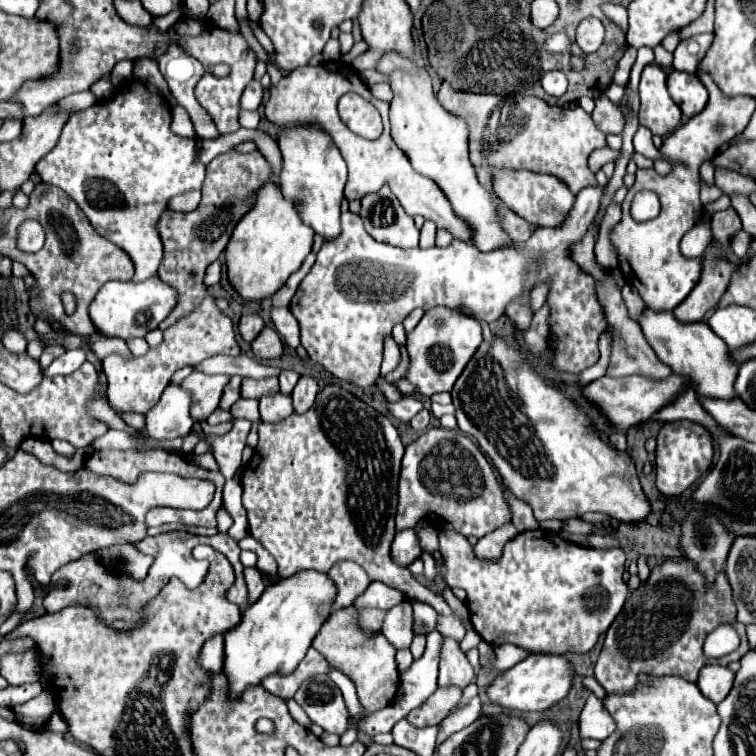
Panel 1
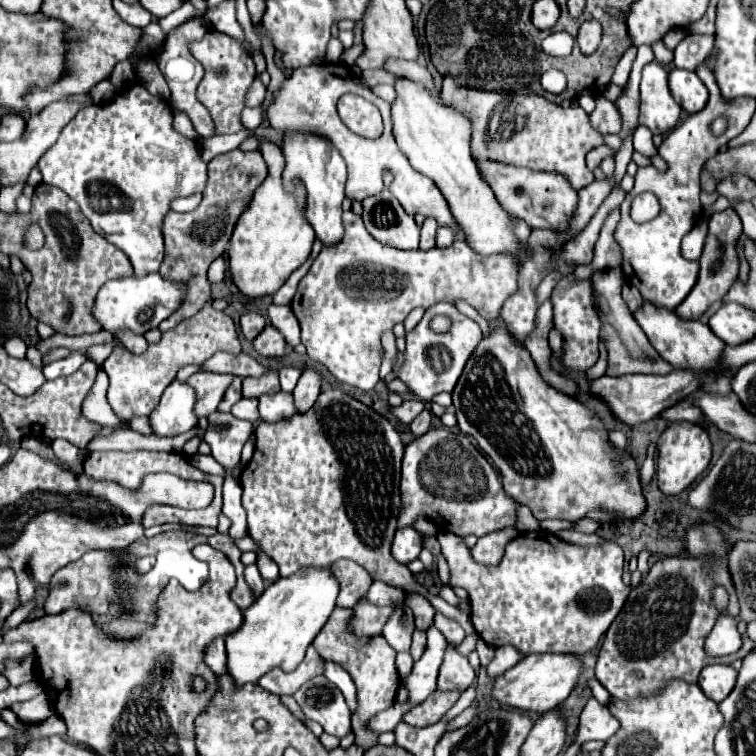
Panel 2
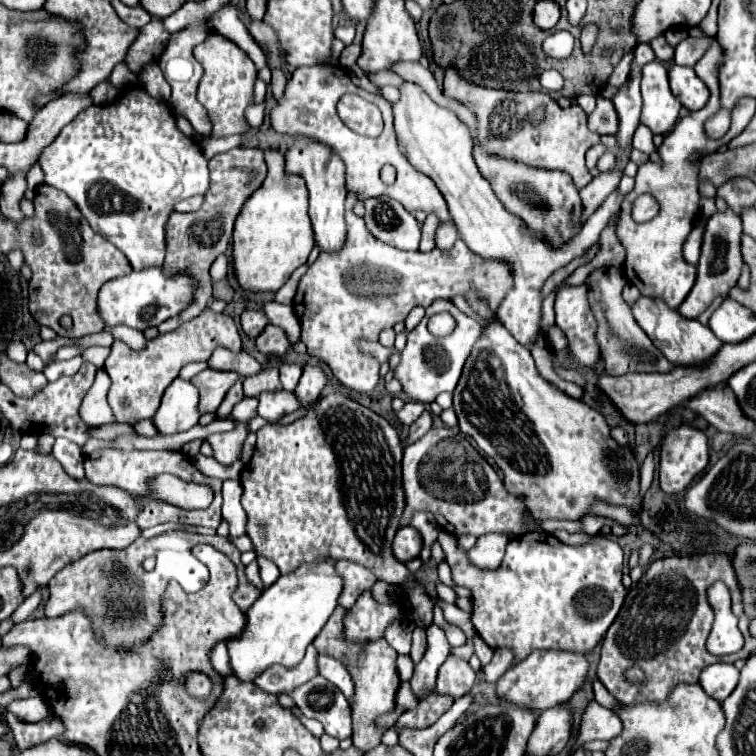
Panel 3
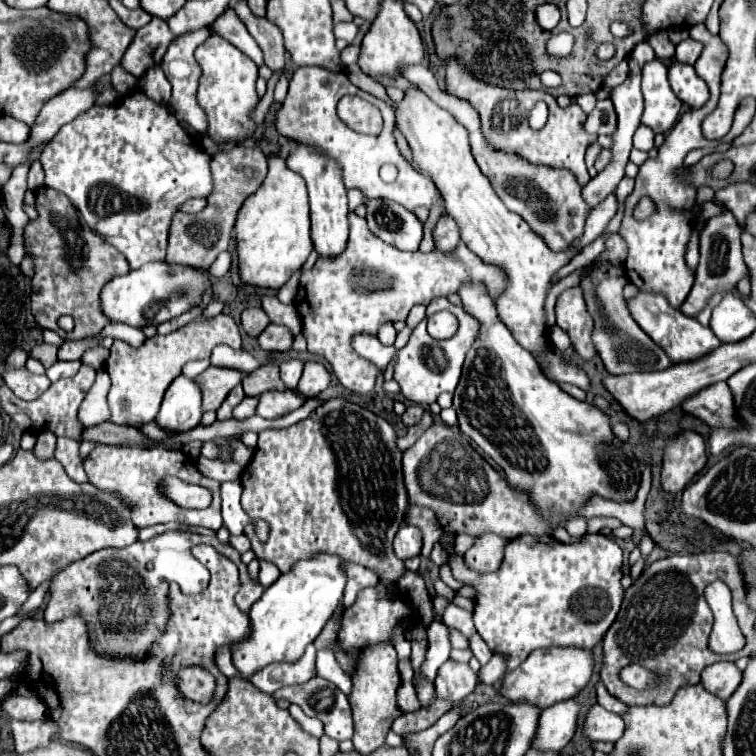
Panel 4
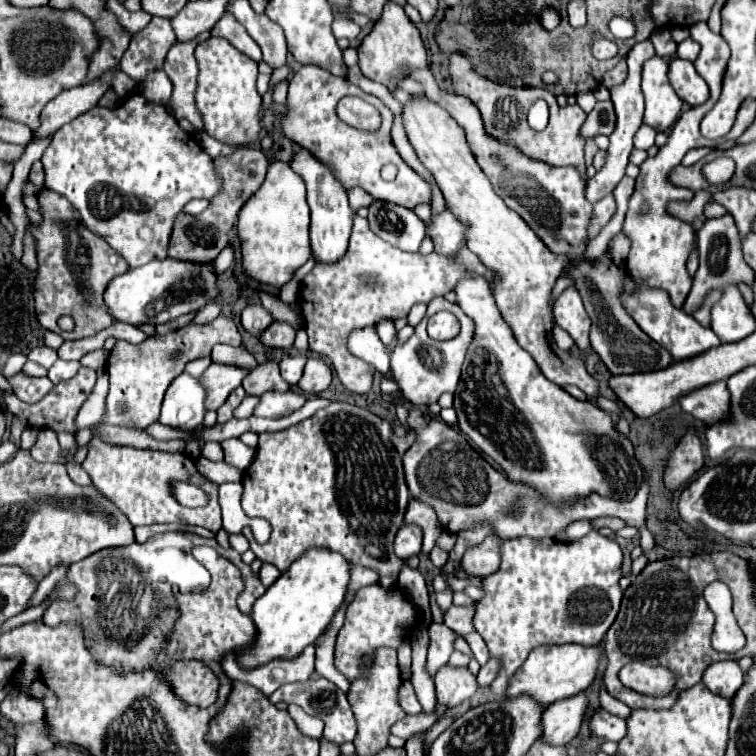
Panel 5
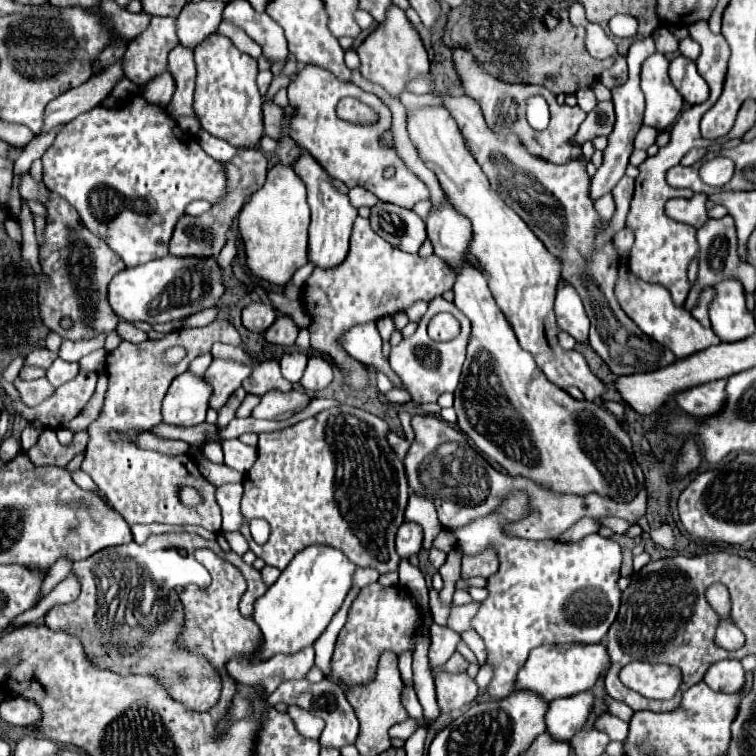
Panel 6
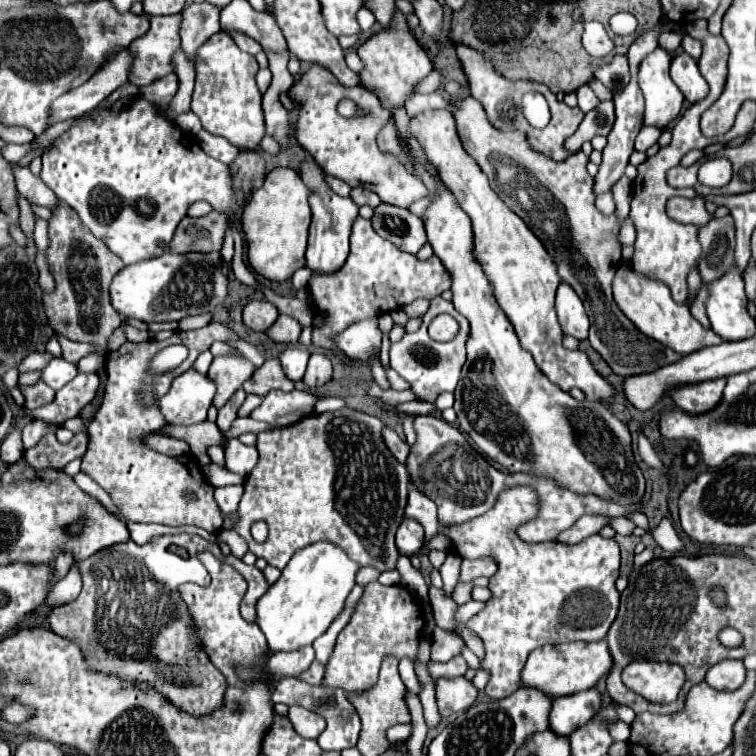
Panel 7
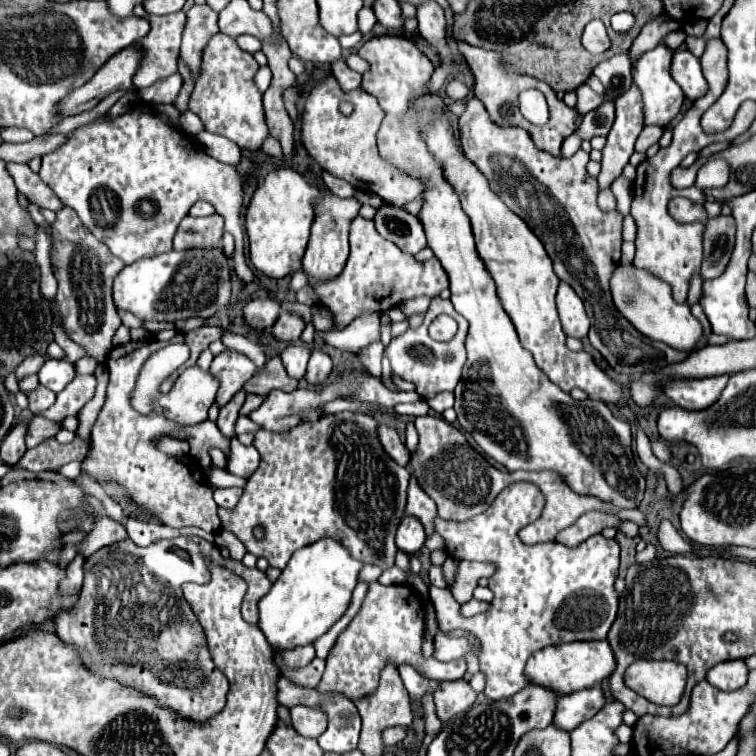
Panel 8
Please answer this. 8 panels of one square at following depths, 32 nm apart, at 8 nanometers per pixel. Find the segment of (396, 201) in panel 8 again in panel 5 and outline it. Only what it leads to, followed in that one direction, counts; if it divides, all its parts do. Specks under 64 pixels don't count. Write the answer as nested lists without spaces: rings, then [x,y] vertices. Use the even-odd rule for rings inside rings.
[[[302,66],[288,86],[288,100],[286,100],[288,112],[282,118],[282,132],[294,140],[298,146],[310,150],[320,162],[330,166],[332,174],[342,182],[346,190],[360,186],[368,194],[372,194],[376,200],[392,202],[404,208],[414,208],[420,202],[430,202],[430,186],[426,180],[422,180],[414,170],[408,168],[408,164],[398,156],[392,140],[390,140],[390,128],[392,128],[392,112],[372,94],[362,92],[352,82],[338,78],[330,74],[328,70],[320,66]],[[344,96],[358,96],[366,102],[370,102],[378,112],[382,114],[382,124],[378,130],[360,130],[352,128],[346,122],[342,122],[336,116],[336,104]],[[386,164],[394,164],[398,168],[398,176],[392,182],[382,180],[380,170]]]

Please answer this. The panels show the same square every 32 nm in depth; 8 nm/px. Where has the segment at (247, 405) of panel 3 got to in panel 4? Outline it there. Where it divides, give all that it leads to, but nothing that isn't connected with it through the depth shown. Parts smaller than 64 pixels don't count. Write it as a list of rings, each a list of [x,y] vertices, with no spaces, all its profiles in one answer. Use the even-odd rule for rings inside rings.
[[[246,396],[246,398],[234,408],[234,418],[236,418],[236,420],[244,420],[244,418],[254,416],[256,404],[258,404],[258,398],[250,398],[250,396]]]

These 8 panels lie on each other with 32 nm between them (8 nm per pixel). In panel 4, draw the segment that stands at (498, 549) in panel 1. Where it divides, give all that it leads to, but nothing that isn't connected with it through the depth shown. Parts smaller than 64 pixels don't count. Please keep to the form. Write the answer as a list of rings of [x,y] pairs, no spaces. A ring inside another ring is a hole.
[[[484,534],[476,544],[464,554],[464,562],[470,570],[486,574],[496,572],[502,562],[502,550],[506,540],[496,534]]]

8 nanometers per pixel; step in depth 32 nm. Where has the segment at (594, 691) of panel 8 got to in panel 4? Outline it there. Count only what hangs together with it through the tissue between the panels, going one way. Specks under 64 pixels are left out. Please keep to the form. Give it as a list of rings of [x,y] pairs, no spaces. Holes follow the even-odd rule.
[[[578,698],[556,702],[554,706],[544,708],[540,714],[540,730],[534,738],[534,746],[556,750],[564,748],[576,734],[580,708],[582,702]]]

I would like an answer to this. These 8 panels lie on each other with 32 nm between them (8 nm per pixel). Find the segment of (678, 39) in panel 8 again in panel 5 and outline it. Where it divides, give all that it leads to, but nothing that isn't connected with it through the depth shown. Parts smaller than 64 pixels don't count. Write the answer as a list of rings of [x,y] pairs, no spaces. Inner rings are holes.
[[[656,28],[650,36],[654,48],[656,48],[656,54],[658,56],[664,56],[664,58],[672,58],[676,54],[676,48],[678,44],[672,40],[668,28]]]

